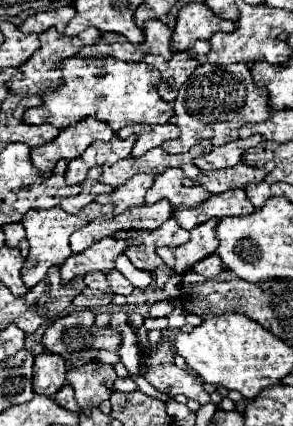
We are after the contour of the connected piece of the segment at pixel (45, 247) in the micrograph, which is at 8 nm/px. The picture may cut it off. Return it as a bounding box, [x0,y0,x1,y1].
[23,187,113,289]

